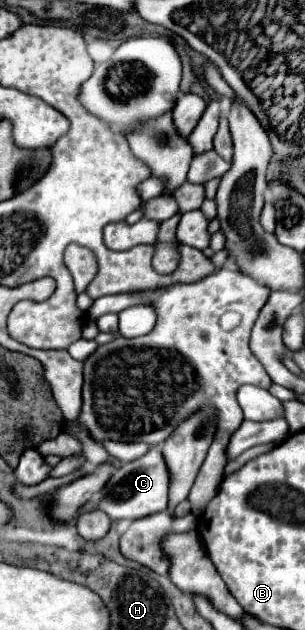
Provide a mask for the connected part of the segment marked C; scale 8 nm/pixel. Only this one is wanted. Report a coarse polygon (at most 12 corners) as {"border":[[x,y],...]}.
{"border":[[154,447],[114,471],[92,511],[114,521],[168,507],[168,469]]}

